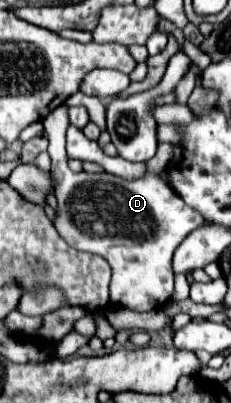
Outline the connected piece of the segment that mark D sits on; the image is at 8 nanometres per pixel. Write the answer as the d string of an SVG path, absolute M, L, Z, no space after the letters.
M58 106L58 110L50 112L42 124L50 140L50 174L54 178L58 200L54 226L58 234L72 248L106 258L112 268L110 302L114 306L124 306L136 312L162 308L174 291L174 250L192 230L204 224L204 218L194 208L186 206L182 198L160 178L172 158L172 144L160 144L156 156L146 162L146 174L126 182L108 172L88 174L70 170L64 152L64 136L68 128L66 106Z

